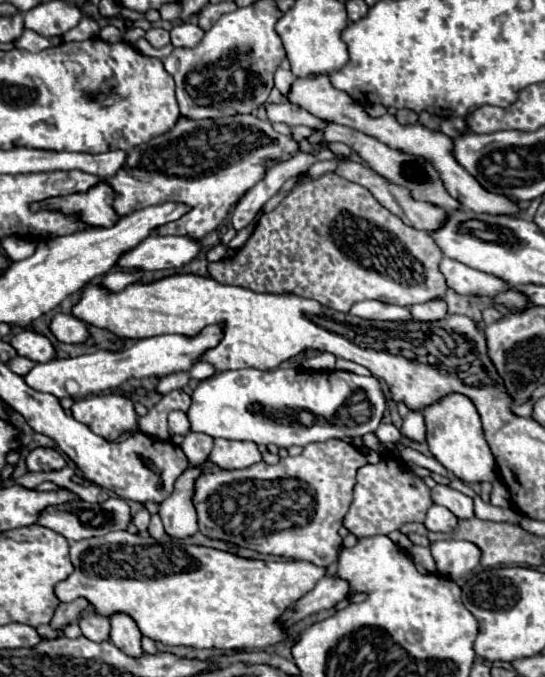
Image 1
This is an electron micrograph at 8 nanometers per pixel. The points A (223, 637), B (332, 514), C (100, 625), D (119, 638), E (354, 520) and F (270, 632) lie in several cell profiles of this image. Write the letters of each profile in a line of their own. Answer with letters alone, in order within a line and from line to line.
A F
B
C
D
E

